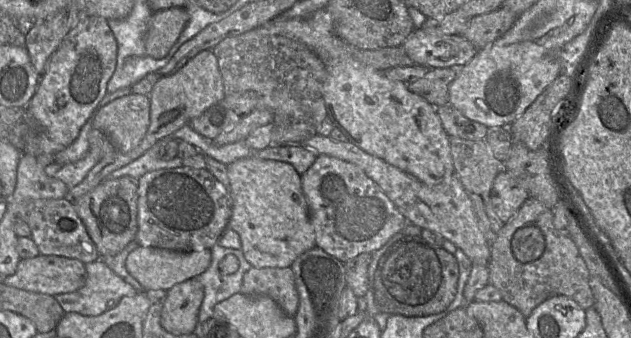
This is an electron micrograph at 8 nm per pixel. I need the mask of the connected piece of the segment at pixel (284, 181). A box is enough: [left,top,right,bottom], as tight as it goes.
[227,154,316,267]

